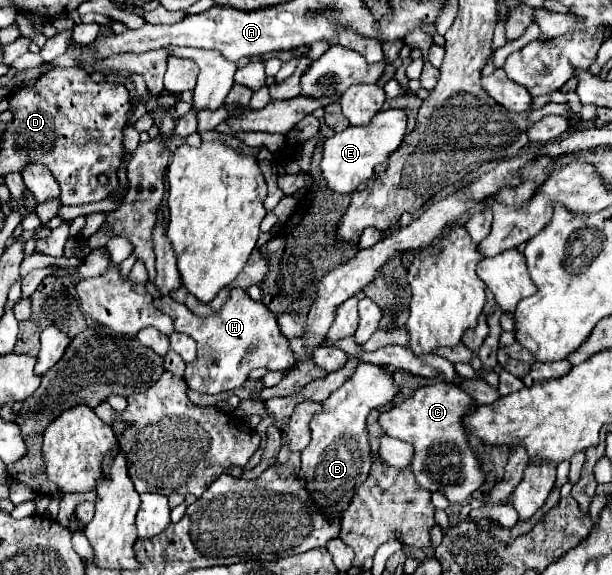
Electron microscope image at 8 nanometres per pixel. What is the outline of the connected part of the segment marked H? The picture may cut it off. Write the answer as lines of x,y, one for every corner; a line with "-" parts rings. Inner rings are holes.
232,288
224,306
206,318
192,314
184,304
174,302
170,296
154,300
154,304
174,320
176,332
188,334
198,344
198,356
194,362
186,364
184,374
184,380
192,390
220,394
242,386
252,368
286,372
296,366
296,356
290,350
288,338
280,334
276,316
262,302
252,300
244,290

